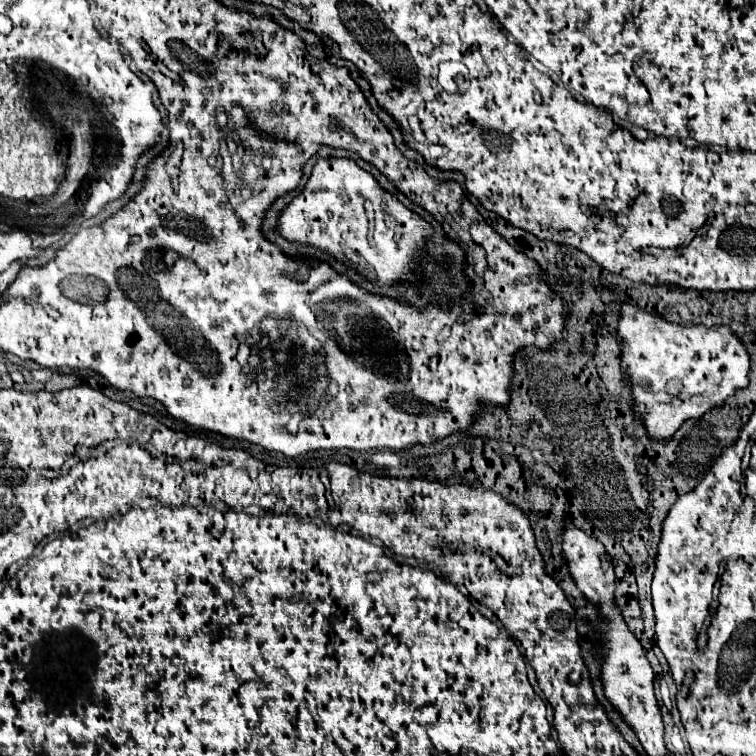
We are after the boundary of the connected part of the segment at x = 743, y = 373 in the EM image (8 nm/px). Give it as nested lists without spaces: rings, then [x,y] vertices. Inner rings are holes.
[[[624,304],[622,306],[622,318],[618,324],[618,342],[622,348],[622,368],[630,376],[632,388],[634,388],[634,412],[640,416],[646,424],[646,430],[652,438],[670,438],[684,420],[688,418],[700,418],[708,408],[722,406],[726,398],[734,394],[736,388],[748,386],[748,370],[750,360],[742,346],[742,342],[732,334],[728,326],[676,326],[670,322],[664,322],[644,310],[638,310],[634,306]],[[636,330],[640,330],[640,346],[636,346]]]

